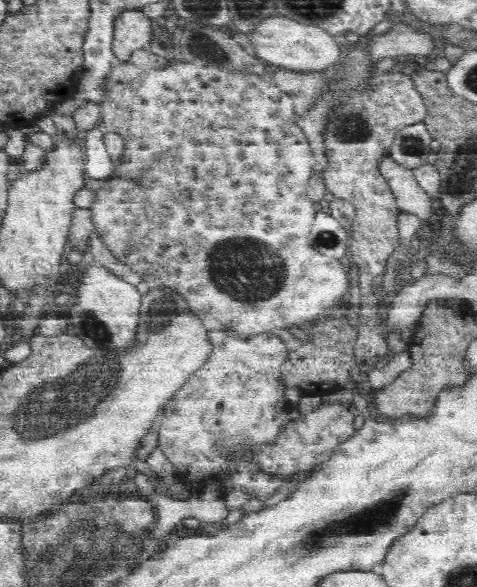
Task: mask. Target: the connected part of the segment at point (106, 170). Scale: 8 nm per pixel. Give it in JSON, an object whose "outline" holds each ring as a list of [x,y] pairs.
{"outline":[[[102,121],[86,132],[84,144],[85,151],[85,176],[90,179],[102,180],[112,176],[115,171],[115,163],[104,144],[106,131],[102,127]]]}

